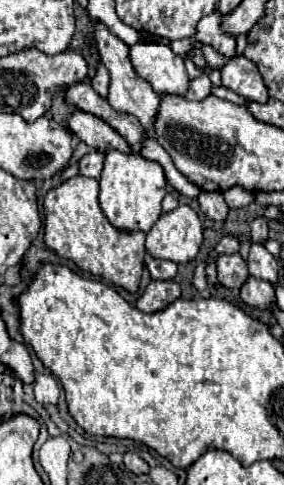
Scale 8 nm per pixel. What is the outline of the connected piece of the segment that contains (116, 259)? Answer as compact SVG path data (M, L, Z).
M75 175L53 187L43 201L45 245L59 257L71 259L79 269L95 277L103 277L109 283L127 289L129 293L135 293L143 271L145 233L113 227L99 209L97 193L99 181L83 175Z

